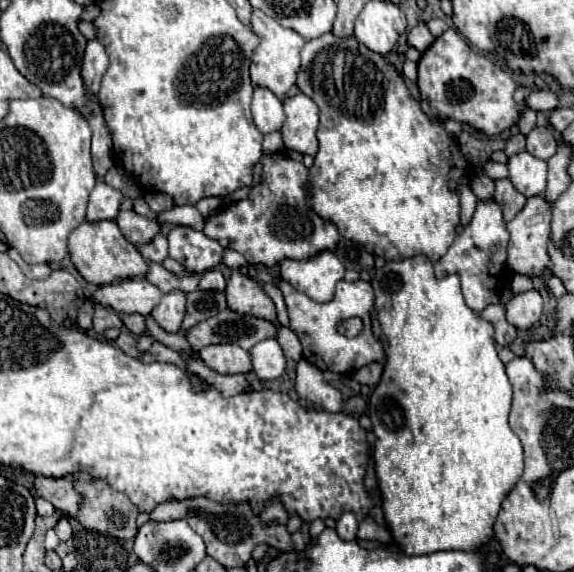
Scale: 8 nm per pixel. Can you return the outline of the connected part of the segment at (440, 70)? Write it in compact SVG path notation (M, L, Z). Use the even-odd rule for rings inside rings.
M456 29L442 33L418 61L418 87L438 119L454 119L474 127L476 131L496 137L514 127L520 119L518 103L514 101L516 81L488 57L470 49Z

